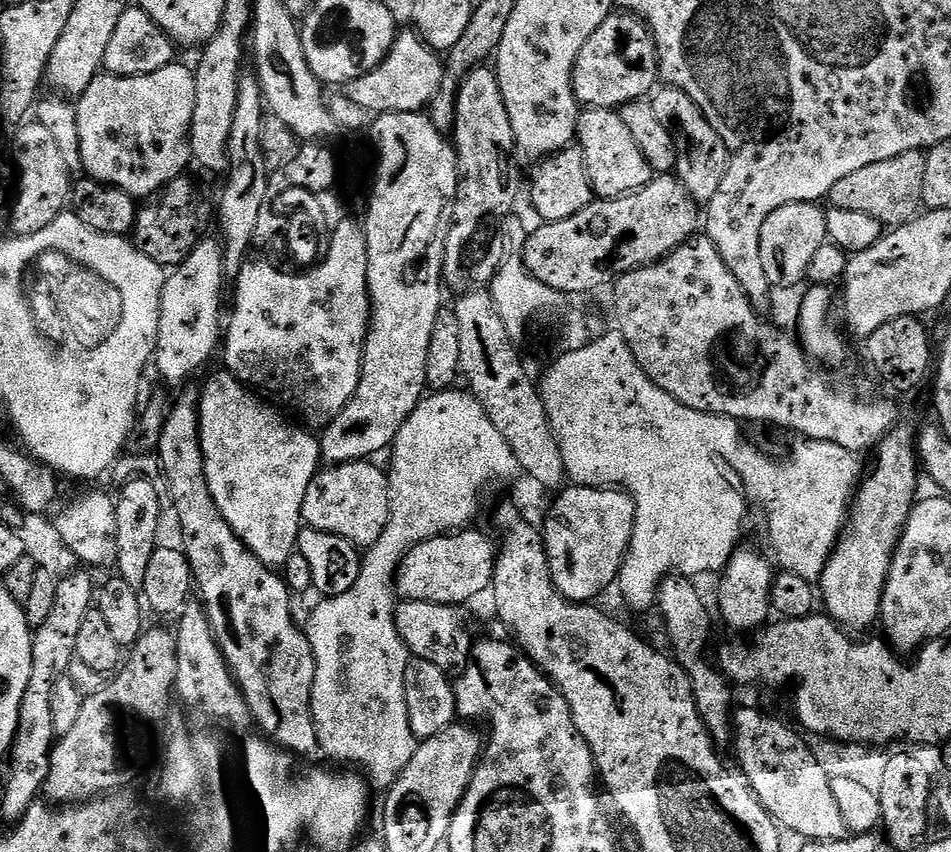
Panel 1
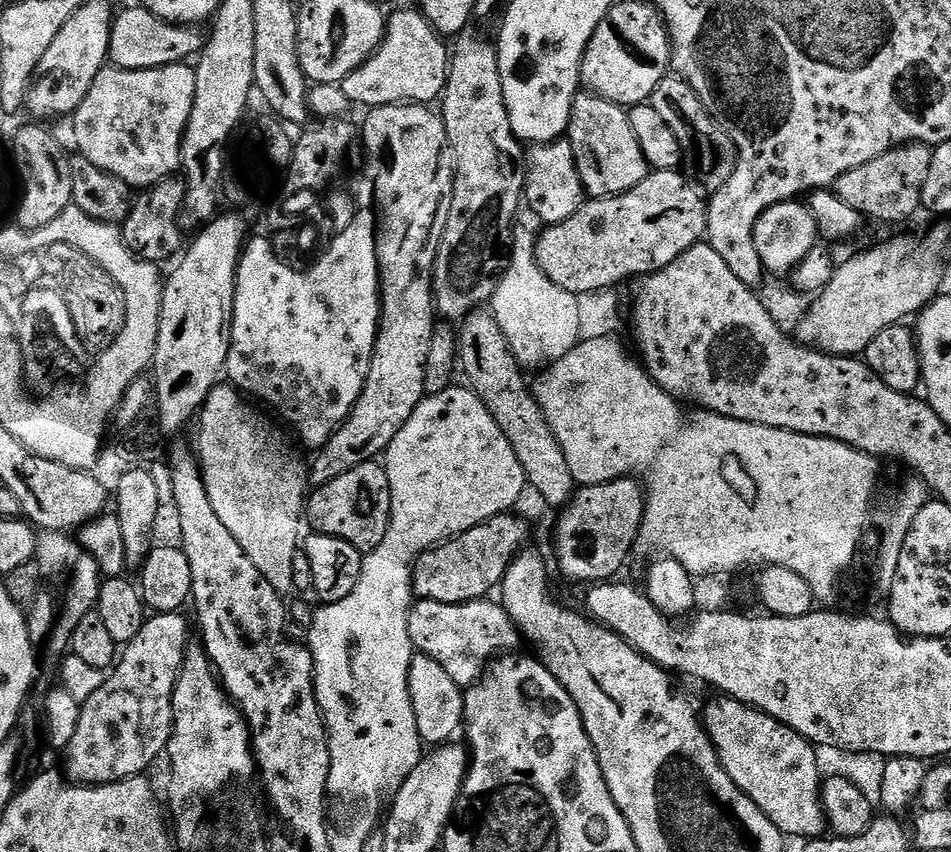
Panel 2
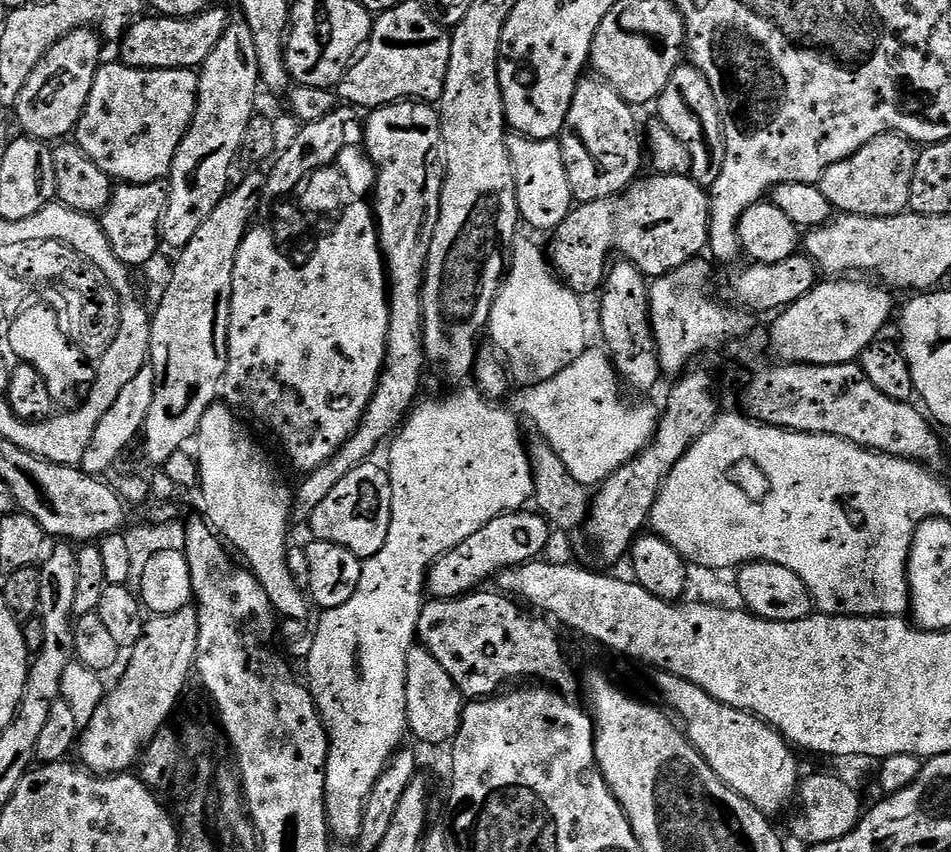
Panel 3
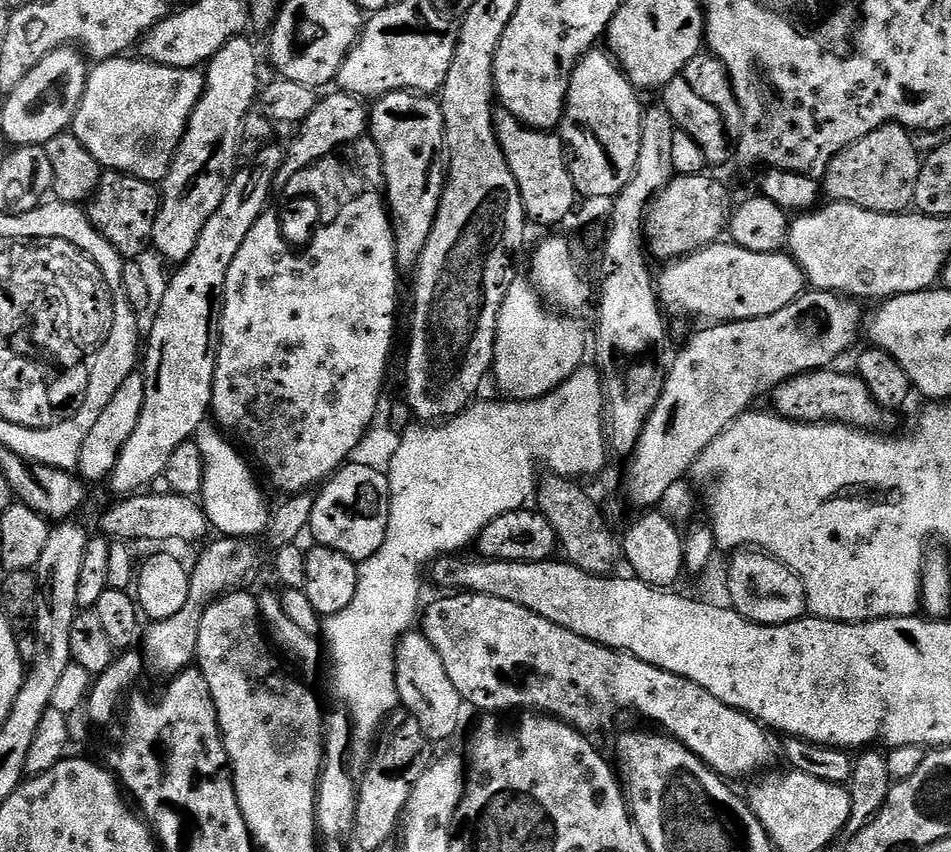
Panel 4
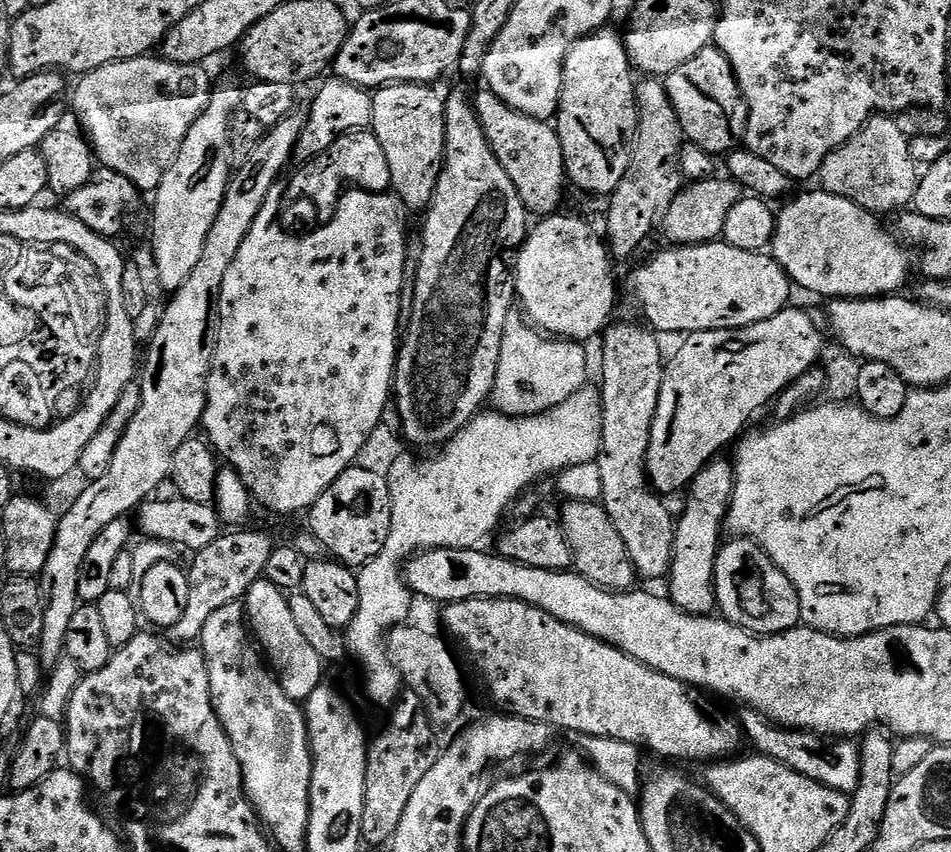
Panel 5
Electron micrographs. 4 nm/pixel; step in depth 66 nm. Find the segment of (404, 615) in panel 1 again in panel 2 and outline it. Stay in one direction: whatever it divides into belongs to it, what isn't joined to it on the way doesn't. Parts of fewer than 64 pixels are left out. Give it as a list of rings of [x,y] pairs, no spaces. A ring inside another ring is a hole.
[[[417,599],[408,615],[410,642],[419,655],[434,658],[456,685],[466,690],[479,680],[489,663],[501,654],[512,654],[521,647],[522,637],[510,614],[495,599],[447,604]]]

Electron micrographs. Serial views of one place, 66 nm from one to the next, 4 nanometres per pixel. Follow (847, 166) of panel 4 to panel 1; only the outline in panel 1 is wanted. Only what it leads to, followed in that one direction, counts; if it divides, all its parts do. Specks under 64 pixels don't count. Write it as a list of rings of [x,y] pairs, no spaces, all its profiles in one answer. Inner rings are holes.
[[[919,151],[898,154],[898,158],[874,162],[874,166],[862,166],[862,170],[854,170],[854,174],[837,182],[830,197],[831,207],[871,214],[885,226],[910,222],[922,211],[922,182],[926,178],[927,161],[927,155]]]

